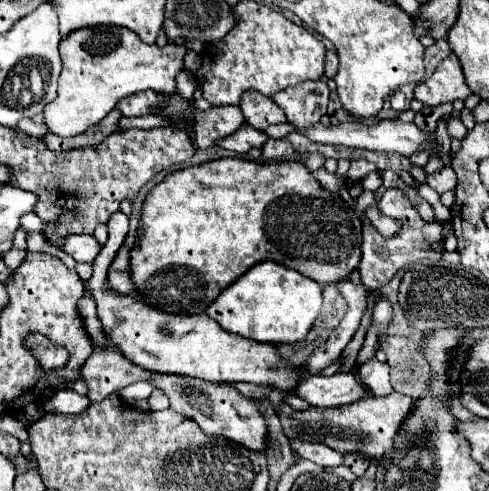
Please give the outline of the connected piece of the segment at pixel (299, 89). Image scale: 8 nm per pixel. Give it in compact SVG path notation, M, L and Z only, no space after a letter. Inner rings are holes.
M305 81L271 95L271 99L285 111L289 123L295 127L311 127L327 113L329 87L325 81Z

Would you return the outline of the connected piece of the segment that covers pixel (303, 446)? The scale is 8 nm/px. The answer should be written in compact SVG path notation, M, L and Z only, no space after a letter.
M291 441L291 447L295 453L299 453L303 459L309 459L321 467L337 467L343 465L343 455L337 453L335 449L323 445L323 443L301 443L301 441Z

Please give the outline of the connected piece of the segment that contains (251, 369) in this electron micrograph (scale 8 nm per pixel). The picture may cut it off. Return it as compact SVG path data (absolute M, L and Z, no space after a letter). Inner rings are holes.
M113 213L107 223L107 231L109 231L109 239L103 245L97 259L93 261L93 277L89 279L89 287L91 287L91 297L97 303L97 315L109 337L109 343L117 345L129 361L133 361L135 365L147 371L185 375L185 377L195 377L195 379L205 379L215 383L245 381L245 383L265 385L271 389L281 389L283 393L293 391L293 387L297 387L297 383L305 379L305 375L301 377L301 367L285 363L275 345L229 335L219 327L219 323L215 323L205 313L169 315L153 307L147 307L141 299L113 293L105 283L105 275L107 275L107 267L111 265L117 249L121 247L129 231L127 215Z

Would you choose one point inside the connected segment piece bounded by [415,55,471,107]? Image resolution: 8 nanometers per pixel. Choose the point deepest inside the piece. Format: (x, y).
(447, 84)

